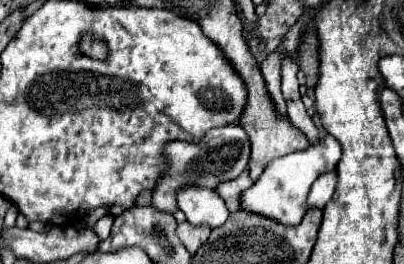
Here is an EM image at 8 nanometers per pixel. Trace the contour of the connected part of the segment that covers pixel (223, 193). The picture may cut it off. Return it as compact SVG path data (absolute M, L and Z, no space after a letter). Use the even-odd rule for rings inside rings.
M250 169L242 171L242 175L238 175L236 179L232 181L224 181L224 183L218 183L216 187L216 193L224 199L228 211L238 211L238 195L252 185L252 179L250 179Z

